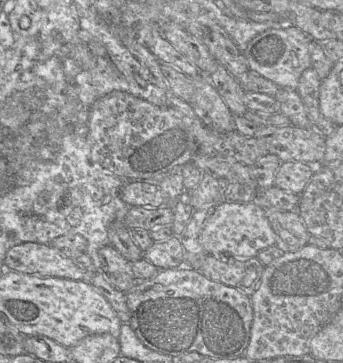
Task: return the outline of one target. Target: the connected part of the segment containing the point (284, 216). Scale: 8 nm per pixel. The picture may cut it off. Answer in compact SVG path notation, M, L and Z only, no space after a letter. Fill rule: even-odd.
M267 206L264 211L276 236L275 246L284 253L296 251L308 244L311 234L297 210L282 211Z

